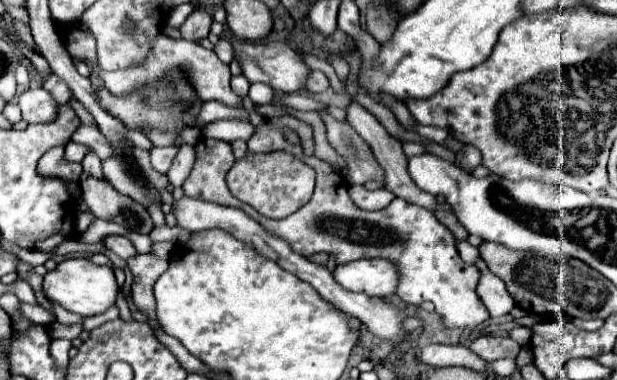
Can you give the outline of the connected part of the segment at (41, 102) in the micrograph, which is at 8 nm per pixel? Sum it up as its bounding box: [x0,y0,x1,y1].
[18,88,58,124]

